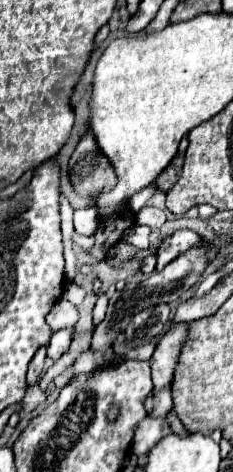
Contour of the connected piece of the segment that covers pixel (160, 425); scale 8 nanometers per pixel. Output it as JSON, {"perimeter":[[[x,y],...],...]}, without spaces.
{"perimeter":[[[145,418],[137,424],[137,430],[133,434],[133,442],[131,442],[131,450],[135,456],[145,456],[155,442],[159,442],[163,436],[167,436],[171,432],[171,428],[167,426],[165,418]]]}

